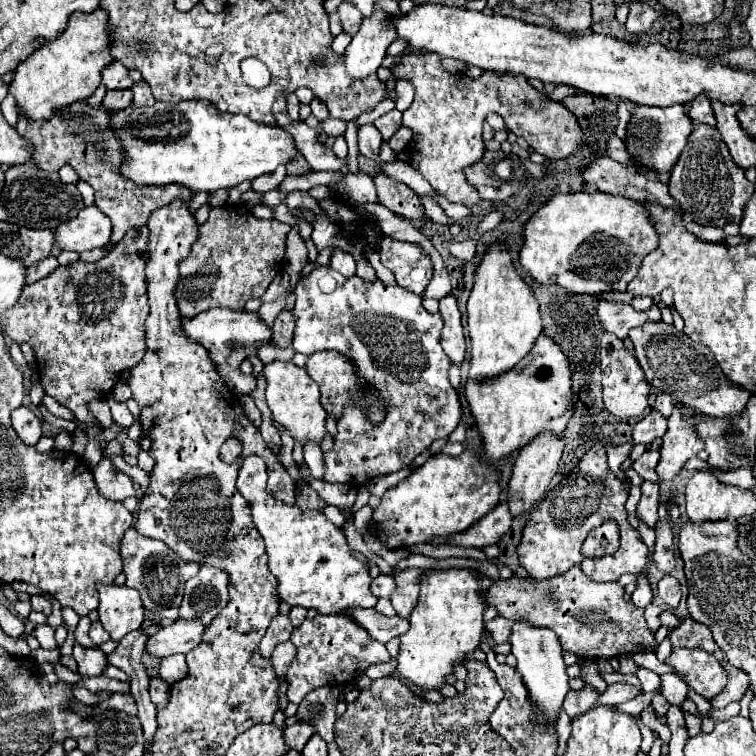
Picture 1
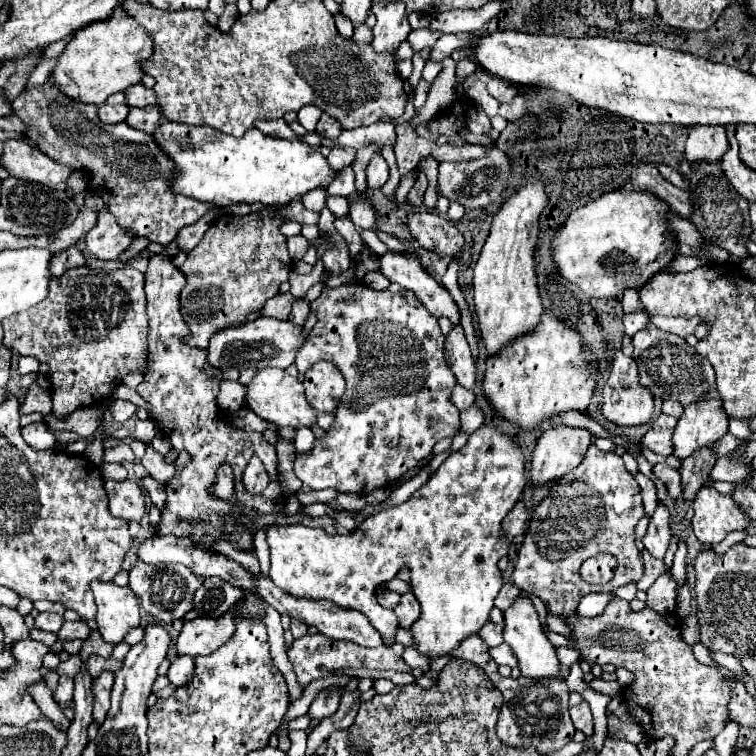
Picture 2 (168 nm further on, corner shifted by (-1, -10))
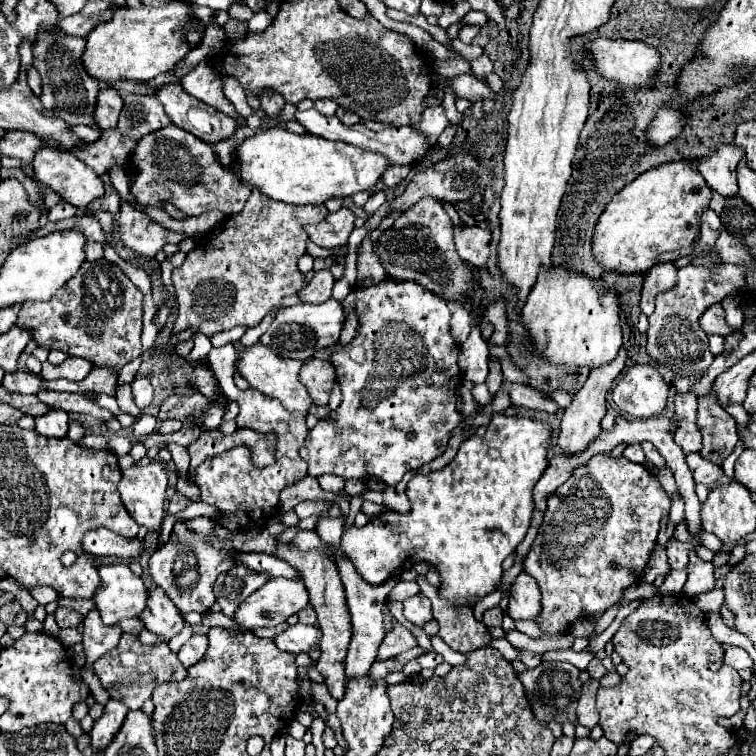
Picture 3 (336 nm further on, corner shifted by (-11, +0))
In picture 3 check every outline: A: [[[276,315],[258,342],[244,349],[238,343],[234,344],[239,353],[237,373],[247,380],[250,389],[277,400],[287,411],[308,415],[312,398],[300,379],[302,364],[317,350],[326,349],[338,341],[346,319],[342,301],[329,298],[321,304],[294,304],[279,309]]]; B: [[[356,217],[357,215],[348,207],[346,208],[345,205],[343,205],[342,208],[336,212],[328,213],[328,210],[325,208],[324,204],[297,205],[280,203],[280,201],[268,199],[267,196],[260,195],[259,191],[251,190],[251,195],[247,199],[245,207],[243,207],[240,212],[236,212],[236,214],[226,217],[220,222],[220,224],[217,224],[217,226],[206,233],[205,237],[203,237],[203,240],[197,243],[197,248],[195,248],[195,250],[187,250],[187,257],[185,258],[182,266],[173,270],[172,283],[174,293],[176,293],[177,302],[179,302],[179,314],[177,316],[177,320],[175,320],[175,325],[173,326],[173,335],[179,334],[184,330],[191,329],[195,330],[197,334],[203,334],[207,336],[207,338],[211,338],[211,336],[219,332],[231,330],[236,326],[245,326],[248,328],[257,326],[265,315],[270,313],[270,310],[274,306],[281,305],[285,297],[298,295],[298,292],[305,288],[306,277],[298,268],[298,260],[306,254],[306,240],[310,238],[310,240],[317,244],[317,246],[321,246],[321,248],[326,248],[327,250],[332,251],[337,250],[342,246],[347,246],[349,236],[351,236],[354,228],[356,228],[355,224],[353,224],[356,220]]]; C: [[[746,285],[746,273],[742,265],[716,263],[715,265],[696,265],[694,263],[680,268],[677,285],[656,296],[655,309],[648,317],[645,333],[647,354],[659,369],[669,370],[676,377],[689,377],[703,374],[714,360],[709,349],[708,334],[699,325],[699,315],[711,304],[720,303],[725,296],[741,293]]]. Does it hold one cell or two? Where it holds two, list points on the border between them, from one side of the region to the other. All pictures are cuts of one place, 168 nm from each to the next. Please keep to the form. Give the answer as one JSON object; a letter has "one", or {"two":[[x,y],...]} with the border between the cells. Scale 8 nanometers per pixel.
{"A":{"two":[[258,342],[269,346],[277,355],[293,357],[302,361]]},"B":{"two":[[328,213],[322,219],[311,222],[304,228],[308,237]]},"C":"one"}

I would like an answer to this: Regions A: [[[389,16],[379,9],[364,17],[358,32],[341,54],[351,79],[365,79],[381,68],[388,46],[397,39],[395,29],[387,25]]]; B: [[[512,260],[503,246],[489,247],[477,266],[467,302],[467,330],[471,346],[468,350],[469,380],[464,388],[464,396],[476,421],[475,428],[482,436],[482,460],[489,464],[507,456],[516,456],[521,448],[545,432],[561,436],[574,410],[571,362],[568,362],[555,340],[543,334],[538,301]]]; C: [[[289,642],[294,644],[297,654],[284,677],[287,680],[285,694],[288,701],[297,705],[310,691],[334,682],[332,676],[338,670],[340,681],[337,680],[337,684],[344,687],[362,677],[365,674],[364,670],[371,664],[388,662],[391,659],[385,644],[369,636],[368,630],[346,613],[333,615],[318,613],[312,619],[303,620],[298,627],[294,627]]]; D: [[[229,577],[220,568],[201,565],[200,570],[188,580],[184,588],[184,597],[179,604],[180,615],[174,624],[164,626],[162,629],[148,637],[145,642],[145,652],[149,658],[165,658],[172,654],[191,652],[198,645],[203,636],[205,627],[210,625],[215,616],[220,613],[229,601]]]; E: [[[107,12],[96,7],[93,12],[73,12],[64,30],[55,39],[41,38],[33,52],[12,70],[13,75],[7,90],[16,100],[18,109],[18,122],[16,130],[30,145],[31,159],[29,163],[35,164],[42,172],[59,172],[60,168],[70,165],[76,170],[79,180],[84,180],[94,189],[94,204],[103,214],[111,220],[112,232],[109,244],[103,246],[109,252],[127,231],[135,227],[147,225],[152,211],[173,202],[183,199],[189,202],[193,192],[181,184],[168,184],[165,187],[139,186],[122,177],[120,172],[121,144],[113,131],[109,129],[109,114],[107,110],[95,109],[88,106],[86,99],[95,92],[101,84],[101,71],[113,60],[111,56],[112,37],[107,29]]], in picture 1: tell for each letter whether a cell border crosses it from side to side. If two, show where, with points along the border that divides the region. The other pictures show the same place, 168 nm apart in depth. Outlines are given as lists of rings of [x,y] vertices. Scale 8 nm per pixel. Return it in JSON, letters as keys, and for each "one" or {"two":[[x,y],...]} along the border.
{"A":"one","B":{"two":[[542,333],[529,351],[511,368],[486,379],[469,380]]},"C":"one","D":{"two":[[180,618],[197,619],[205,626]]},"E":{"two":[[84,101],[76,100],[62,105],[48,119],[28,119],[25,116],[19,116]]}}

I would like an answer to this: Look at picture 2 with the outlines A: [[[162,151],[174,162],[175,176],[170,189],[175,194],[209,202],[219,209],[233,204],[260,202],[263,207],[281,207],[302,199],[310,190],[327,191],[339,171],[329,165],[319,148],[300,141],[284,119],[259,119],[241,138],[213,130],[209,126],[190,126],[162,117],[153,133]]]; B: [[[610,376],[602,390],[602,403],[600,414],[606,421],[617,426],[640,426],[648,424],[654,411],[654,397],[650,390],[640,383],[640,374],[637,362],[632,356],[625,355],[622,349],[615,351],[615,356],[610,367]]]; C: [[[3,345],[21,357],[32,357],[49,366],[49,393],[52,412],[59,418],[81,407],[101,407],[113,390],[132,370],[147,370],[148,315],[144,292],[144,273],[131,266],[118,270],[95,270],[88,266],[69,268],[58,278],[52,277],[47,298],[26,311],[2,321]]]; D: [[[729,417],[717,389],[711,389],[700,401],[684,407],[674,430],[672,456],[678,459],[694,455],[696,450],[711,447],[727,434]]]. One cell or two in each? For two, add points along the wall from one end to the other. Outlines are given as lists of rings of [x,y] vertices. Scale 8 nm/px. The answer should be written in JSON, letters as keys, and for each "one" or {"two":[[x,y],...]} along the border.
{"A":{"two":[[254,127],[273,137],[299,140]]},"B":"one","C":"one","D":"one"}

